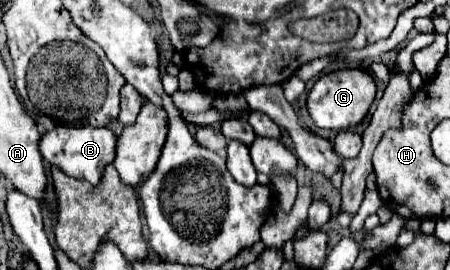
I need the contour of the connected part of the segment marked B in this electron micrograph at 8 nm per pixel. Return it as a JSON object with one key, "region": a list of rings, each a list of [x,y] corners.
{"region":[[[58,125],[54,129],[48,129],[42,133],[38,141],[42,157],[50,163],[60,167],[66,175],[76,179],[86,179],[88,183],[96,185],[102,177],[102,171],[108,163],[114,159],[114,147],[116,147],[116,135],[110,129],[94,129],[94,127],[66,127]]]}

